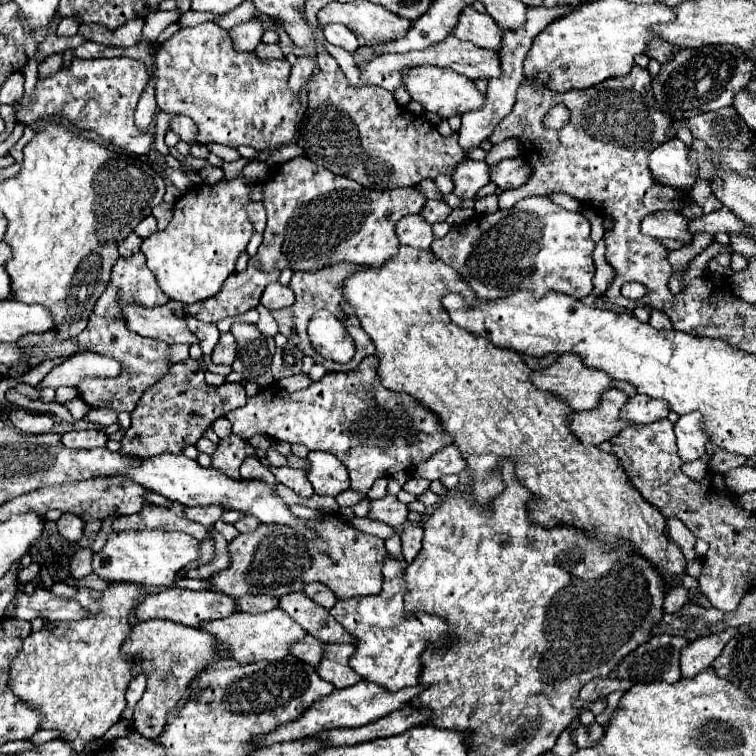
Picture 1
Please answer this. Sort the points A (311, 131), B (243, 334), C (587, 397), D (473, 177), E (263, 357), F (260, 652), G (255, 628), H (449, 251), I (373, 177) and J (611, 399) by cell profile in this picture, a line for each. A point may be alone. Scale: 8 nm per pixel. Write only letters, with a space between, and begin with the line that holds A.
A I
B E
C
D
F G
H
J

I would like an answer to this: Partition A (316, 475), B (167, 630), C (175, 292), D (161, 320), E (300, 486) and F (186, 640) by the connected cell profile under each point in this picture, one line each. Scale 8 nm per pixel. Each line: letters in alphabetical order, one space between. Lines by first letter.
A
B F
C
D
E

